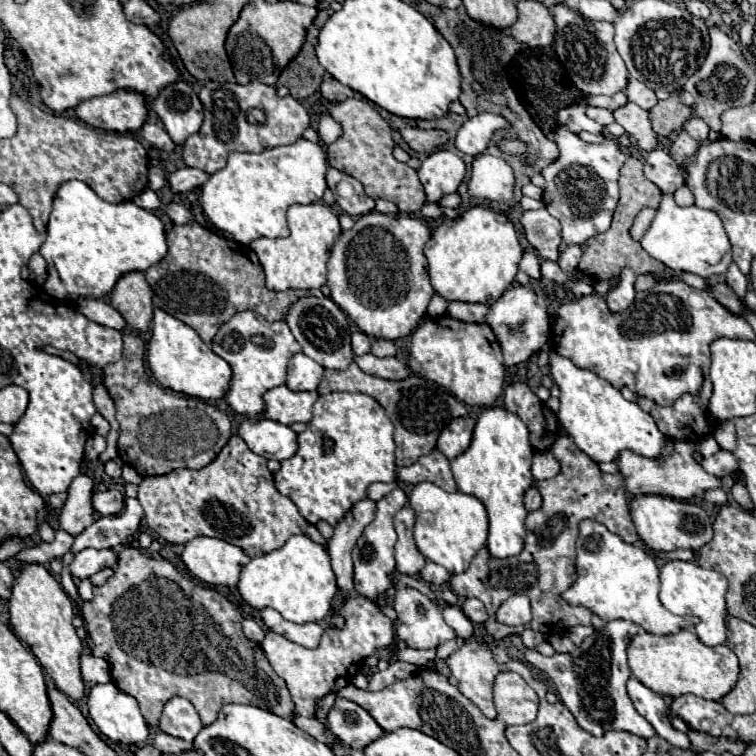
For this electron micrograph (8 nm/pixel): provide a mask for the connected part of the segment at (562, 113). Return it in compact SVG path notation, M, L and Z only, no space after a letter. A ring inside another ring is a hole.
M575 103L575 105L569 105L569 107L561 107L557 111L559 125L563 125L565 129L569 129L571 133L581 133L581 131L601 133L603 127L597 121L591 121L585 115L585 109L587 109L587 105L581 105L581 103Z

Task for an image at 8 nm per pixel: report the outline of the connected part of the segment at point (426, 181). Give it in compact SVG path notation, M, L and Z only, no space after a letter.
M451 151L431 153L419 167L419 181L425 187L427 201L435 203L445 193L455 193L465 177L465 163Z

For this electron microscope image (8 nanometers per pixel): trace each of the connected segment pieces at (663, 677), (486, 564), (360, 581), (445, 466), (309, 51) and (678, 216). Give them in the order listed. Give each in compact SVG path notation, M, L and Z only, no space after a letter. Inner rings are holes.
M687 629L679 631L677 635L663 635L663 637L651 637L651 633L641 631L633 637L627 649L627 657L631 675L657 695L667 697L693 693L709 701L719 701L735 687L739 675L737 657L727 645L707 647L699 641L695 633Z
M561 435L553 443L551 453L559 461L561 471L551 479L535 483L535 487L543 497L543 505L527 515L527 541L523 553L507 559L493 559L487 553L487 549L481 549L465 573L453 575L449 579L451 591L455 591L459 597L477 597L479 601L483 601L489 613L485 631L493 639L503 639L515 633L515 627L507 629L507 625L495 621L497 607L513 593L525 593L531 599L531 611L533 611L531 629L535 631L553 635L557 631L561 633L575 625L591 625L591 613L587 613L587 609L571 607L559 597L577 579L575 539L579 535L579 523L583 519L601 521L611 533L619 535L625 543L635 543L639 539L627 509L629 505L623 475L601 473L599 465L591 457L587 457L581 449L577 449L571 437L567 435Z
M393 489L387 497L383 497L381 501L377 501L377 515L373 519L373 523L369 523L363 531L363 535L357 539L357 545L353 547L353 565L355 565L355 591L363 597L367 597L369 601L373 601L379 611L383 615L387 615L391 621L395 621L395 611L393 607L387 603L387 591L391 589L393 581L393 573L395 573L395 529L393 529L393 517L397 511L403 509L403 505L407 503L407 497L403 493L403 489Z
M433 449L429 455L419 457L419 461L415 461L409 467L397 469L397 483L417 485L417 483L423 483L423 481L435 483L437 487L441 487L449 493L457 491L457 485L455 485L453 475L451 475L449 459L439 449Z
M319 11L313 27L307 31L307 41L301 49L301 53L281 71L277 85L275 87L287 87L291 97L295 97L297 101L303 101L307 97L311 97L315 91L319 91L321 79L325 75L325 69L319 65L317 55L315 55L315 47L317 47L317 37L319 31L323 27L323 23L327 21L329 11Z
M663 197L657 215L641 239L641 247L657 261L673 271L689 271L703 279L721 277L731 263L731 243L727 241L723 223L717 213L691 207L679 207L673 197Z

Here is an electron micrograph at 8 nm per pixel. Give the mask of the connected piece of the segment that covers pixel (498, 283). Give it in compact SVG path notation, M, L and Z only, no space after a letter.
M475 205L459 219L445 219L425 243L427 271L437 295L445 301L491 303L497 301L515 281L523 249L515 225L499 211Z

